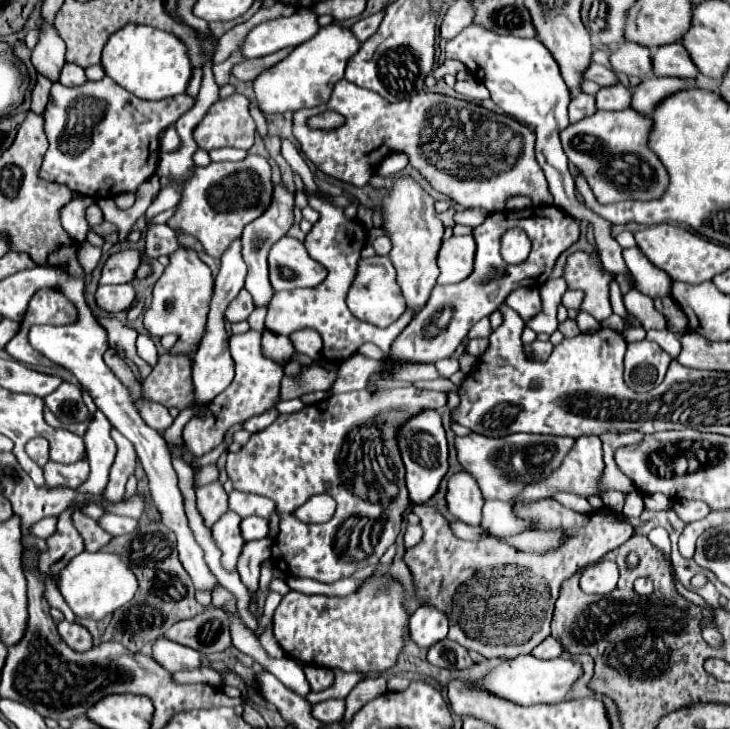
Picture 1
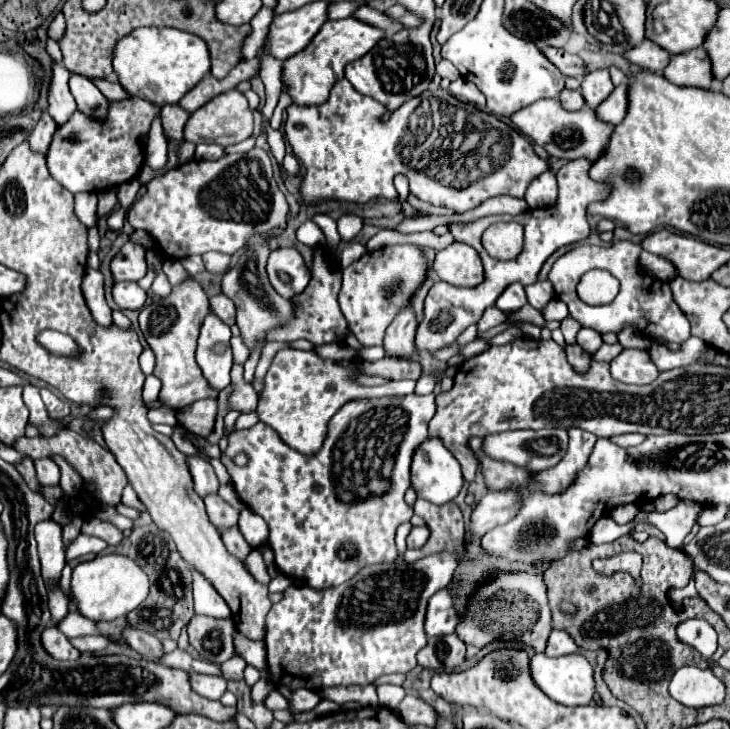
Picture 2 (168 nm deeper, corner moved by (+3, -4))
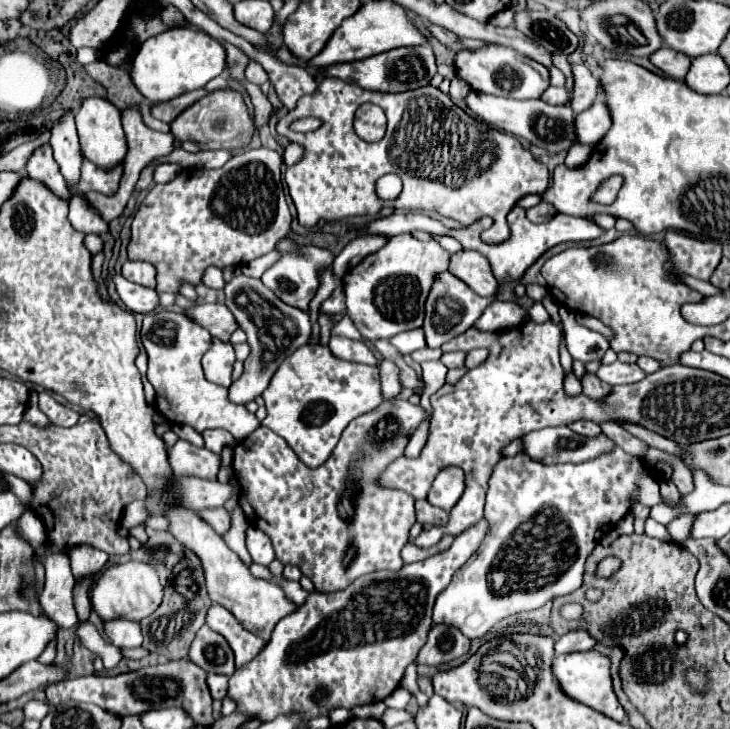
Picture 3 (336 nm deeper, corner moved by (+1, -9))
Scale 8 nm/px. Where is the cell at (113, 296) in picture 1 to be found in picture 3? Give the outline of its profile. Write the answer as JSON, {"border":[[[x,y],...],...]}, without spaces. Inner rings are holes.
{"border":[[[120,273],[114,277],[116,291],[120,299],[126,303],[126,307],[134,313],[150,313],[160,307],[160,295],[156,289],[148,289],[136,283],[126,281]]]}

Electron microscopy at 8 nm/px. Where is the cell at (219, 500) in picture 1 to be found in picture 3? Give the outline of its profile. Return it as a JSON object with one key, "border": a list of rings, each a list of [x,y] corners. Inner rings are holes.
{"border":[[[178,439],[174,447],[168,447],[168,463],[176,475],[216,479],[220,459],[220,455],[208,451],[206,447],[196,447],[184,439]]]}

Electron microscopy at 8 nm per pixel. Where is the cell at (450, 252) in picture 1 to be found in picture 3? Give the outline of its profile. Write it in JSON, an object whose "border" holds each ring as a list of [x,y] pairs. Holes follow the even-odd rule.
{"border":[[[460,251],[450,259],[450,271],[482,297],[498,293],[498,281],[488,259],[478,251]]]}

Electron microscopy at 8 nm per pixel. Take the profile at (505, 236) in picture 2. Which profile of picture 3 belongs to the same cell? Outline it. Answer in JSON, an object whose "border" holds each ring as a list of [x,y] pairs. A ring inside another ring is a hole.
{"border":[[[322,79],[316,93],[304,95],[298,105],[282,119],[282,135],[288,141],[298,141],[304,145],[304,157],[294,167],[286,169],[286,183],[290,189],[290,197],[298,211],[298,223],[302,227],[314,227],[318,219],[326,221],[340,221],[346,217],[358,215],[376,215],[384,207],[392,209],[434,209],[436,213],[460,221],[462,225],[472,225],[476,219],[490,217],[494,223],[488,231],[482,233],[482,239],[488,243],[500,243],[508,237],[506,215],[510,209],[528,193],[544,193],[548,187],[548,171],[546,165],[536,161],[530,151],[526,151],[514,135],[506,135],[488,127],[486,123],[466,115],[458,105],[450,101],[440,89],[426,85],[424,89],[414,89],[408,93],[372,93],[340,79]],[[362,103],[376,103],[384,109],[388,119],[386,135],[380,143],[366,143],[358,139],[354,133],[352,121],[354,113]],[[302,117],[318,117],[324,125],[312,133],[296,133],[290,129],[290,123]],[[386,173],[394,173],[402,179],[402,193],[392,201],[382,201],[374,193],[376,179]]]}

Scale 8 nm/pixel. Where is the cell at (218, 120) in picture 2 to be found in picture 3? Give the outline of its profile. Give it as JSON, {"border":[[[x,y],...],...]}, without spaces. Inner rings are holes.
{"border":[[[216,89],[202,97],[202,101],[196,101],[190,105],[190,109],[184,109],[176,117],[176,121],[170,123],[170,131],[180,141],[194,141],[204,151],[214,149],[242,149],[250,143],[254,125],[248,115],[244,97],[234,89]]]}

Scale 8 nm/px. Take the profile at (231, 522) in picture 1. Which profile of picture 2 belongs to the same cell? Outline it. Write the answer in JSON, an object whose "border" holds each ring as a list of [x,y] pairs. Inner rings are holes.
{"border":[[[210,494],[204,500],[206,512],[210,516],[210,522],[218,528],[218,532],[224,532],[226,528],[234,528],[238,524],[238,510],[234,510],[230,504],[226,504],[218,494]]]}

